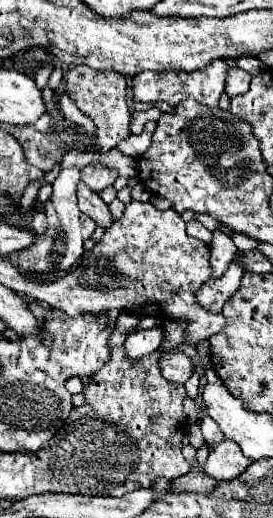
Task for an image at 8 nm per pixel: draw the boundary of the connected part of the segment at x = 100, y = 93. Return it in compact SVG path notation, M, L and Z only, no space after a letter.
M71 67L65 75L63 89L75 101L77 109L93 119L97 127L97 151L105 153L117 147L117 143L129 137L129 119L131 113L127 109L127 81L123 75L115 71L95 71L91 67Z

